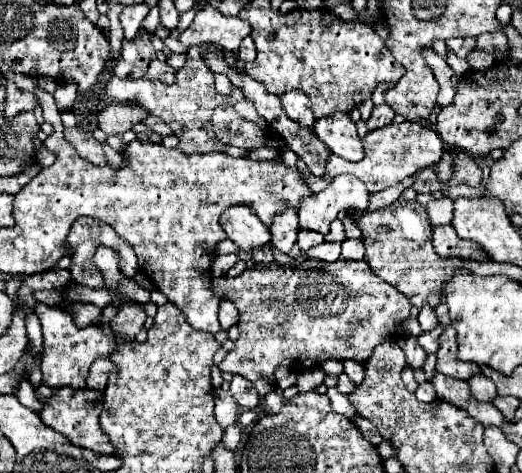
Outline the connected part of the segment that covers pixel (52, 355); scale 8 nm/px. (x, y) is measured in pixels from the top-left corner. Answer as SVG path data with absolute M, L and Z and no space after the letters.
M115 301L113 305L103 309L103 327L87 327L77 329L73 323L73 315L65 311L62 306L47 307L43 303L35 305L35 313L43 327L43 381L49 387L73 387L73 389L85 389L85 379L89 375L89 367L99 357L111 357L111 351L115 349L113 331L109 327L109 321L115 317L119 305L123 301Z

